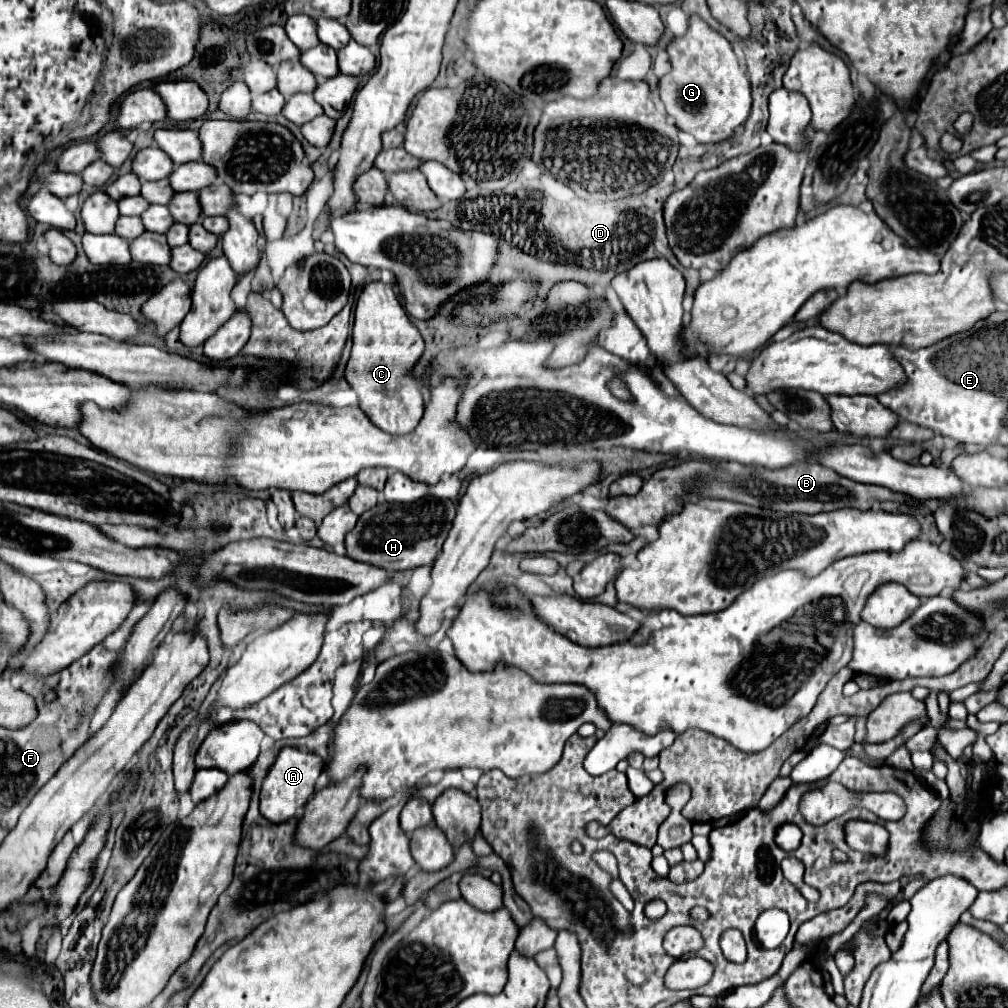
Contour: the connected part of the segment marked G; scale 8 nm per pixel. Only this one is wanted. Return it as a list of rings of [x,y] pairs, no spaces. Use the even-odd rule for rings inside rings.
[[[692,16],[688,32],[668,46],[668,56],[672,72],[660,80],[658,90],[674,124],[692,134],[700,144],[714,144],[730,138],[734,128],[748,118],[752,106],[750,82],[740,70],[730,42],[706,26],[704,20]]]

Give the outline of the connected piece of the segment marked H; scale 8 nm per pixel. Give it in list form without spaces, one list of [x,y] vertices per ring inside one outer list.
[[[426,496],[414,504],[380,502],[358,518],[354,530],[346,534],[346,550],[352,560],[366,562],[388,572],[432,564],[442,550],[442,542],[454,522],[456,504],[452,500]]]

